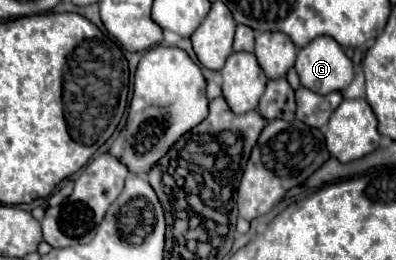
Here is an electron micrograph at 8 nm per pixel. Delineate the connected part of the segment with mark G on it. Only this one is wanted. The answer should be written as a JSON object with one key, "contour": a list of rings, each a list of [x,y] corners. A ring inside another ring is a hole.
{"contour":[[[325,35],[299,49],[295,69],[301,85],[319,95],[329,95],[333,91],[343,93],[355,77],[351,59],[335,39]]]}

